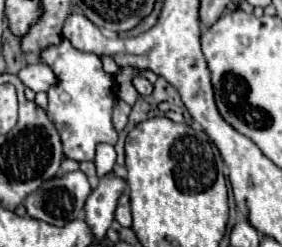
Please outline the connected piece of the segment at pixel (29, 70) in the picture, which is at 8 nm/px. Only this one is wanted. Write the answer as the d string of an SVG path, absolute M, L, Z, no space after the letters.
M45 63L41 65L27 65L25 69L19 71L19 79L25 83L25 87L37 91L47 91L51 85L57 83L57 77L53 69Z

